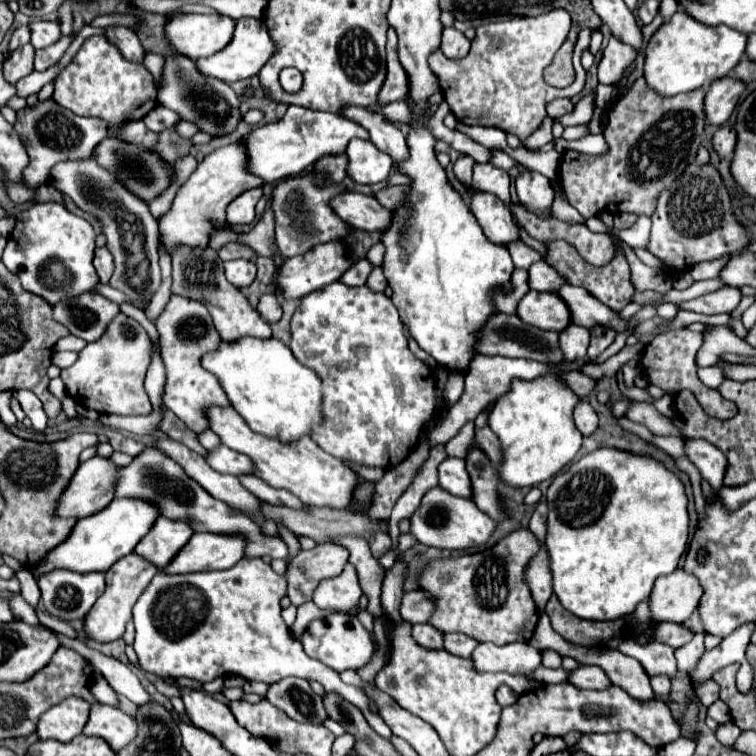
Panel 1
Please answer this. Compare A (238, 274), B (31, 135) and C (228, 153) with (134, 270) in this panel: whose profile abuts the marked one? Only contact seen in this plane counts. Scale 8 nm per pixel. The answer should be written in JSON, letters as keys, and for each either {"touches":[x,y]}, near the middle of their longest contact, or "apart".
{"A":"apart","B":{"touches":[64,161]},"C":{"touches":[157,235]}}

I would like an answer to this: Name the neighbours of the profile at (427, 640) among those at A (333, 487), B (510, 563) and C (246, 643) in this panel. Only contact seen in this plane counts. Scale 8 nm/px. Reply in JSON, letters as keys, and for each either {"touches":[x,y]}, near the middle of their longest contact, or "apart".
{"A":"apart","B":{"touches":[436,628]},"C":"apart"}

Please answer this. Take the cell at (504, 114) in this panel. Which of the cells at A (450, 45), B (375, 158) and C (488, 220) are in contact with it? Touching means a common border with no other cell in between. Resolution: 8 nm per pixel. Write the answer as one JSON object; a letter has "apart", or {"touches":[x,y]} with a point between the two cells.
{"A":{"touches":[457,58]},"B":"apart","C":"apart"}

